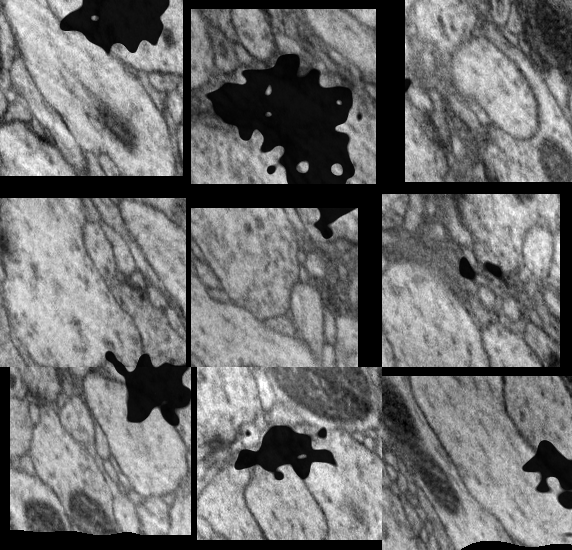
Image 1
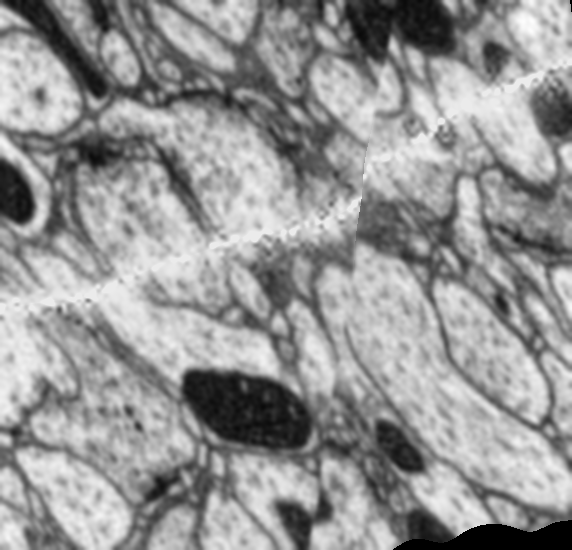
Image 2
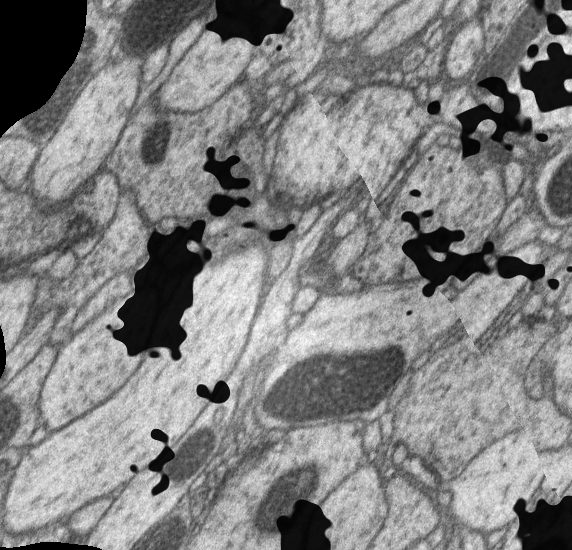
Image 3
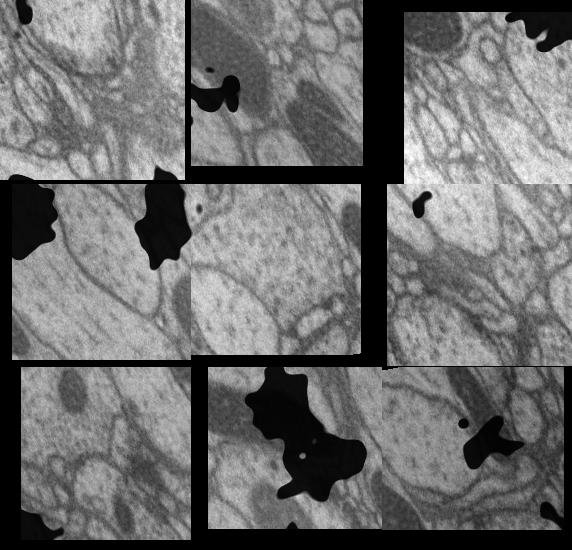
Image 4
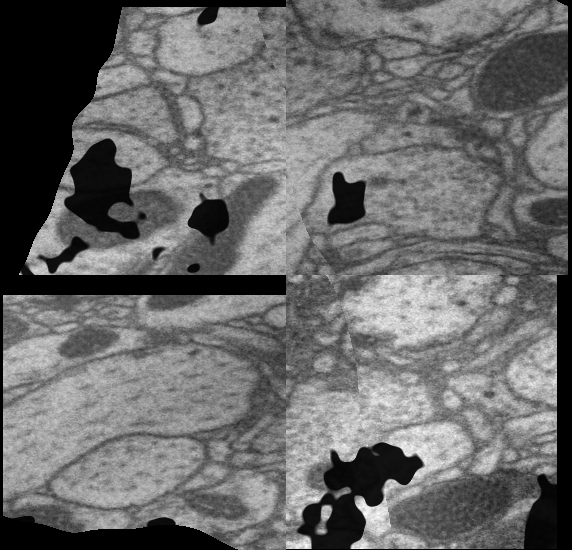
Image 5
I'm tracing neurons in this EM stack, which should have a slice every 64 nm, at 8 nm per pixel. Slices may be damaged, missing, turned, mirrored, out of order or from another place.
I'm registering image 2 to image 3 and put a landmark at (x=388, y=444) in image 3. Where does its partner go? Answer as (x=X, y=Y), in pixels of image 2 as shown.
(x=195, y=470)

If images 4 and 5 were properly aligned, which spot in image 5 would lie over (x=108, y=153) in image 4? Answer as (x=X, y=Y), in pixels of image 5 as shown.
(x=281, y=343)

